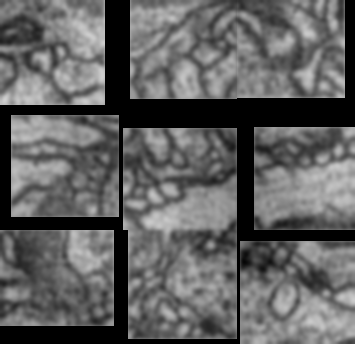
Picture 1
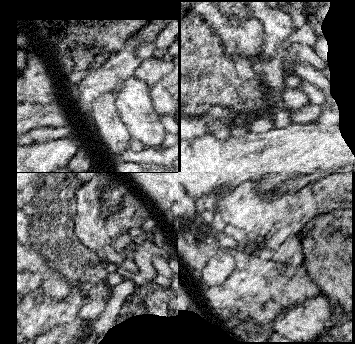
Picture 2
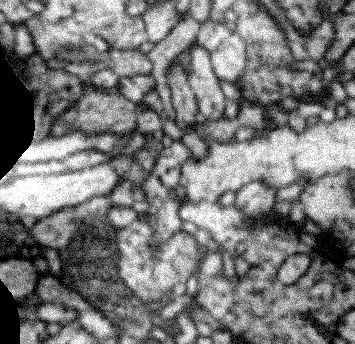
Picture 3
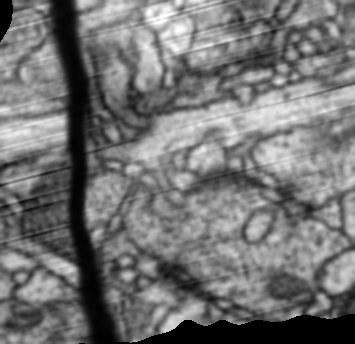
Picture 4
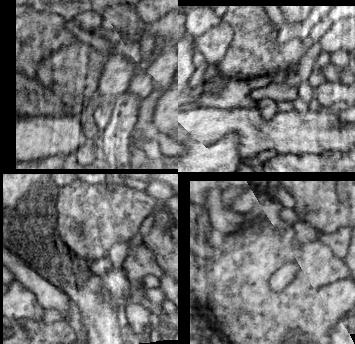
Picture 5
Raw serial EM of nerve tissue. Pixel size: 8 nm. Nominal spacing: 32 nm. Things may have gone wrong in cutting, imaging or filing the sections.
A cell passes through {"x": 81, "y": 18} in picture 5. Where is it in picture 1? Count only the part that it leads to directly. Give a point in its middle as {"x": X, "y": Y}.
{"x": 44, "y": 60}

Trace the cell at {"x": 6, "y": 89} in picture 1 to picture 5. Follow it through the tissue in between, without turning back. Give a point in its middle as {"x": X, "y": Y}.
{"x": 73, "y": 72}

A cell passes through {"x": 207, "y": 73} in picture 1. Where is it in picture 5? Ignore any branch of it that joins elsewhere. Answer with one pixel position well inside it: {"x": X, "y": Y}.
{"x": 214, "y": 43}

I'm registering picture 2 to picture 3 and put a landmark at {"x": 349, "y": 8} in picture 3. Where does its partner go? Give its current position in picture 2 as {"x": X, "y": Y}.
{"x": 282, "y": 7}

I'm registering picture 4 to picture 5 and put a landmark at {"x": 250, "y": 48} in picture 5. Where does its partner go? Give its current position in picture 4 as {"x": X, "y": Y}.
{"x": 214, "y": 37}

